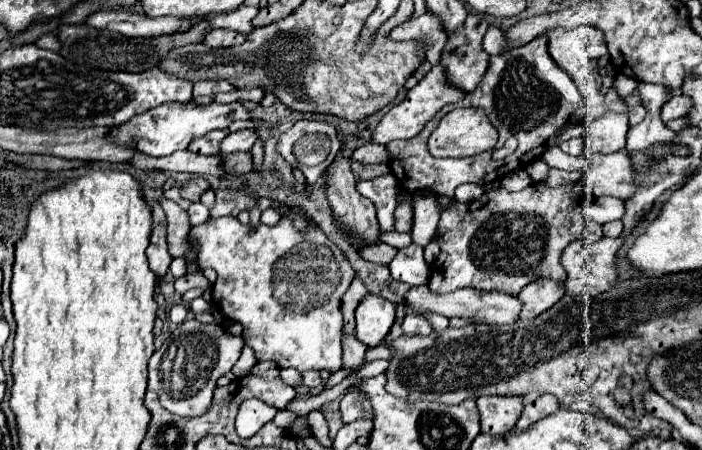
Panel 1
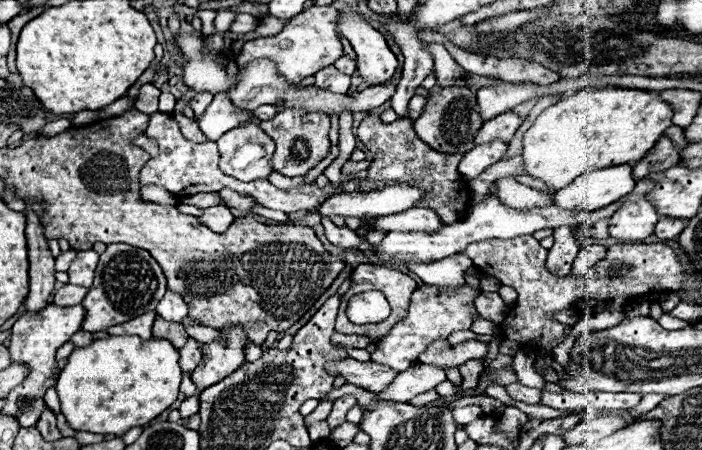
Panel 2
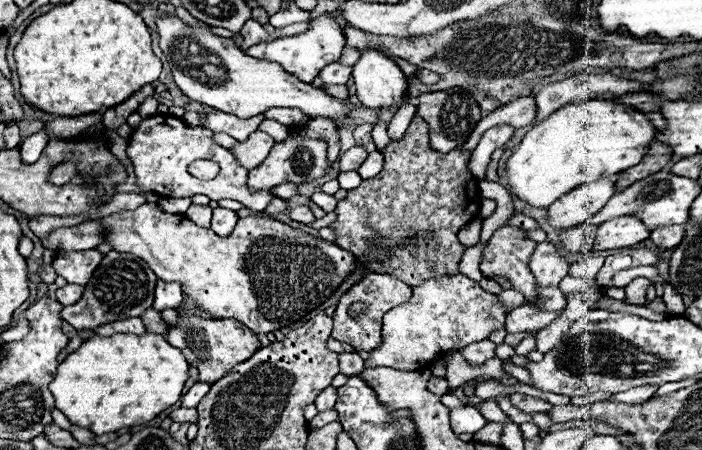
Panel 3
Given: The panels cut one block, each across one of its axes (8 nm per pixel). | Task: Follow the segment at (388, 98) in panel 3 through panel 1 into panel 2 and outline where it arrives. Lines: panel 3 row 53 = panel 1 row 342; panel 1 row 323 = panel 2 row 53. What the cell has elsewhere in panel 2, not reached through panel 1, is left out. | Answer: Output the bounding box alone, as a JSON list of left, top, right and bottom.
[338,6,398,86]

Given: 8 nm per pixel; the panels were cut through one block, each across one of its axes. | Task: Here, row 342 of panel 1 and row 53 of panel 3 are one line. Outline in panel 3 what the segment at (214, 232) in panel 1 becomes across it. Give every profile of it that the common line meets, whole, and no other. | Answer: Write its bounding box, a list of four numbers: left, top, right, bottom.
[246,14,346,82]

